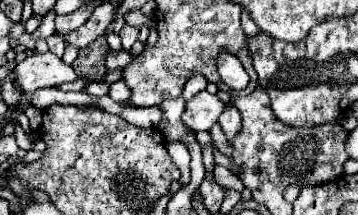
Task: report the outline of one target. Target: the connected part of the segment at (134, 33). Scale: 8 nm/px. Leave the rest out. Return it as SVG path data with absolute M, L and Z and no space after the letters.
M126 25L126 27L120 31L122 47L124 47L124 49L132 49L132 45L136 43L136 37L138 37L138 29L136 29L136 27L130 27L130 25Z

